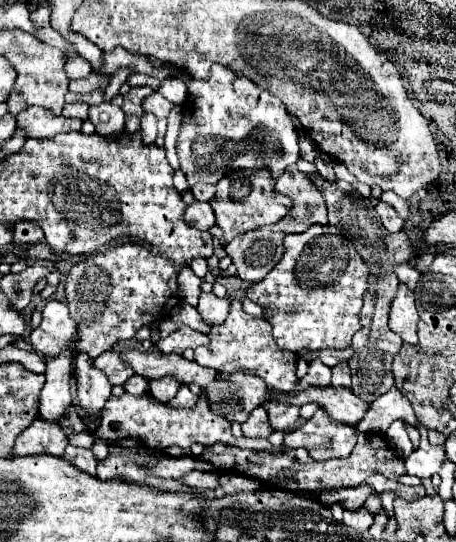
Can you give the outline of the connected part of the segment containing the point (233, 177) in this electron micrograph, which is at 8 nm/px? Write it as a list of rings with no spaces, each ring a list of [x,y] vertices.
[[[229,172],[221,184],[217,184],[217,192],[211,200],[211,208],[217,218],[217,226],[223,230],[223,240],[229,244],[241,234],[257,230],[267,224],[275,224],[281,220],[291,206],[291,200],[275,194],[275,182],[269,172]]]

